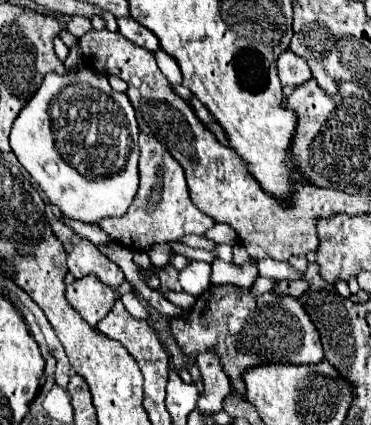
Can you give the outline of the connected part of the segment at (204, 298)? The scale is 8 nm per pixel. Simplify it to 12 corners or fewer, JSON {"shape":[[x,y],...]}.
{"shape":[[214,286],[170,320],[186,354],[250,364],[324,360],[292,296]]}

